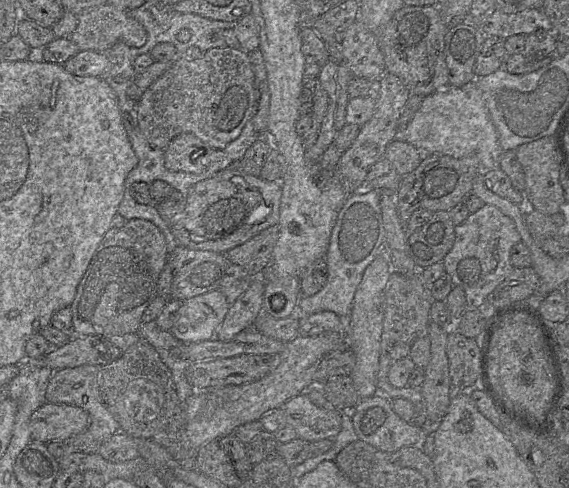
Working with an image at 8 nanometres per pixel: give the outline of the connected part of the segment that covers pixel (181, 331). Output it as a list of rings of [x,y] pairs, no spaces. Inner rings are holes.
[[[219,289],[186,299],[169,331],[182,343],[210,340],[222,324],[229,306]]]

